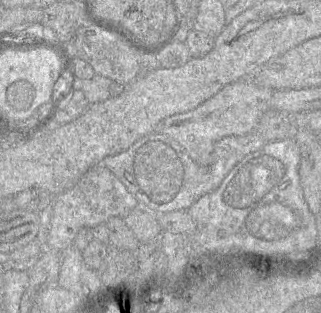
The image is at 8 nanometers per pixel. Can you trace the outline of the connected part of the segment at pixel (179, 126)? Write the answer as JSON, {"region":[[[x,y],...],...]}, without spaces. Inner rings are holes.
{"region":[[[241,79],[226,85],[193,110],[163,119],[152,133],[167,135],[176,140],[198,165],[211,165],[215,161],[215,143],[227,136],[243,136],[254,132],[259,120],[269,109],[273,93],[271,89]]]}

